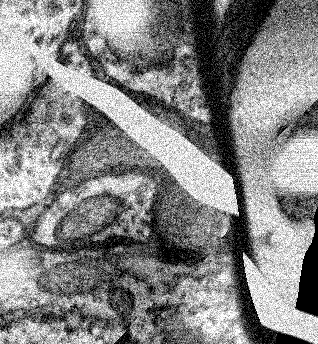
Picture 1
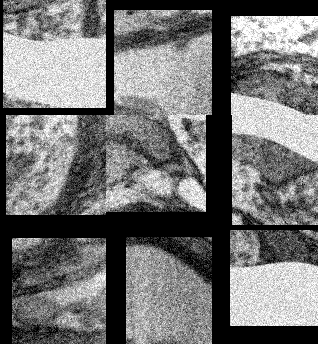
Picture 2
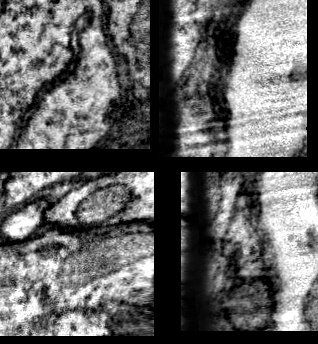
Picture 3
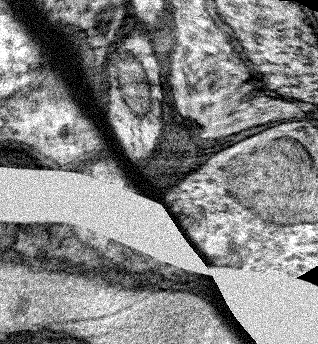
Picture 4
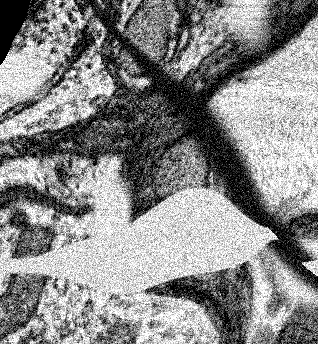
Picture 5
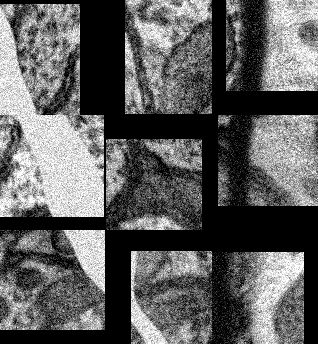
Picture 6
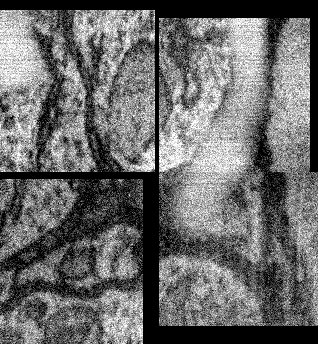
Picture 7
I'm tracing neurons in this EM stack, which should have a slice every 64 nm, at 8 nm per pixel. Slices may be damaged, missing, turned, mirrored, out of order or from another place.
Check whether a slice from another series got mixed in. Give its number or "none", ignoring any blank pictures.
none

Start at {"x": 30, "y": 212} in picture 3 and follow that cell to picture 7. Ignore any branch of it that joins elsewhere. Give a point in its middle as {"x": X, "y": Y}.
{"x": 3, "y": 280}

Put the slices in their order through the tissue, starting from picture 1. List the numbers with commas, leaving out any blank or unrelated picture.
1, 4, 3, 6, 7, 5, 2

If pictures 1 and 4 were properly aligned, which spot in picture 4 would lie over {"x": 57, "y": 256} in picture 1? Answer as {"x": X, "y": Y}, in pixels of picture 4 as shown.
{"x": 104, "y": 61}

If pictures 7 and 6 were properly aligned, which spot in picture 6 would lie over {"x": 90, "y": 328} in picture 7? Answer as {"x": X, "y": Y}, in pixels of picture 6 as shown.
{"x": 85, "y": 303}

